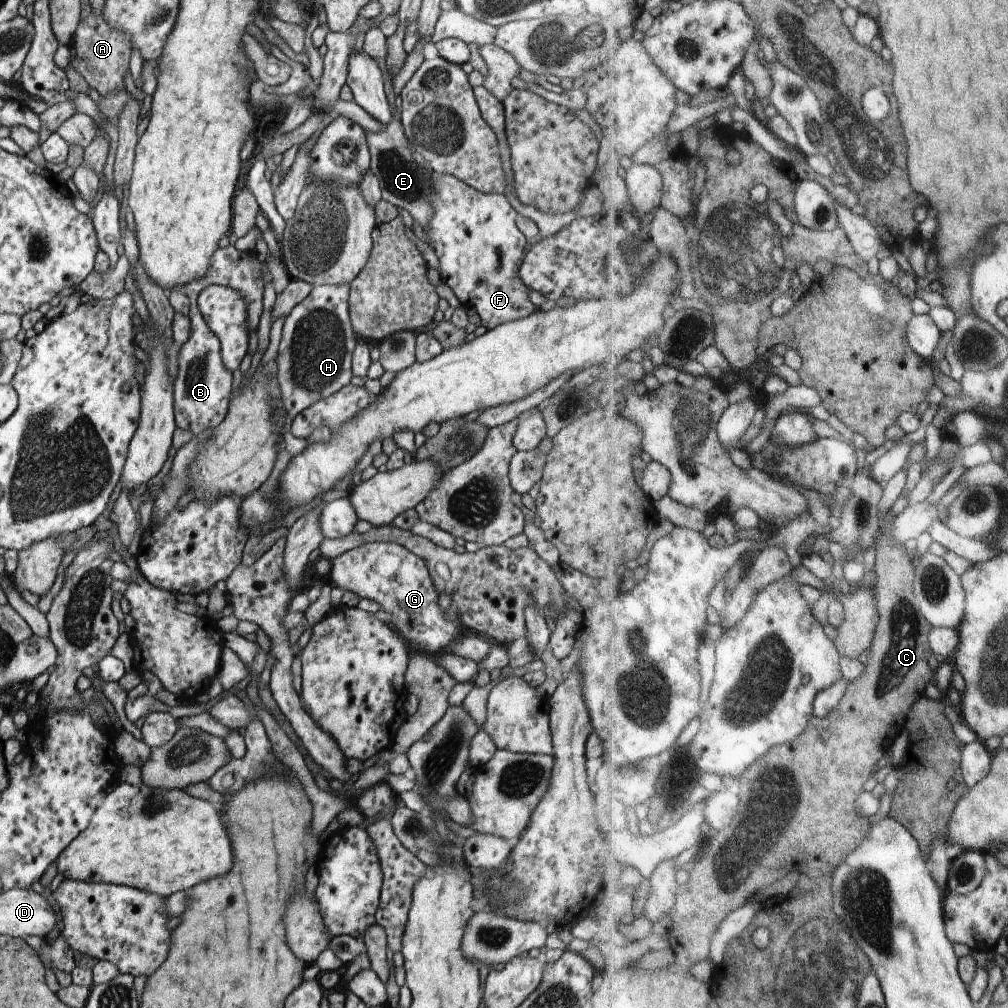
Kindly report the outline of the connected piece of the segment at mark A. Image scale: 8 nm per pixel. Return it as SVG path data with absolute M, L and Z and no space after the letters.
M90 13L80 22L69 46L69 51L71 52L69 65L84 76L94 96L110 96L114 92L124 90L124 76L129 69L132 42L122 30L112 28L104 20L102 14L96 16L96 14Z

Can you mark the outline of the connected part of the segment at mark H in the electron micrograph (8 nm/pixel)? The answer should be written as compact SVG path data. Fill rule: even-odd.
M350 283L313 286L308 296L300 304L296 304L285 318L276 360L277 380L280 384L282 404L286 408L282 446L291 457L304 452L314 442L328 442L332 432L326 426L320 426L306 438L294 438L291 432L294 418L316 402L326 400L349 385L352 380L351 362L357 342L348 312L349 290Z

